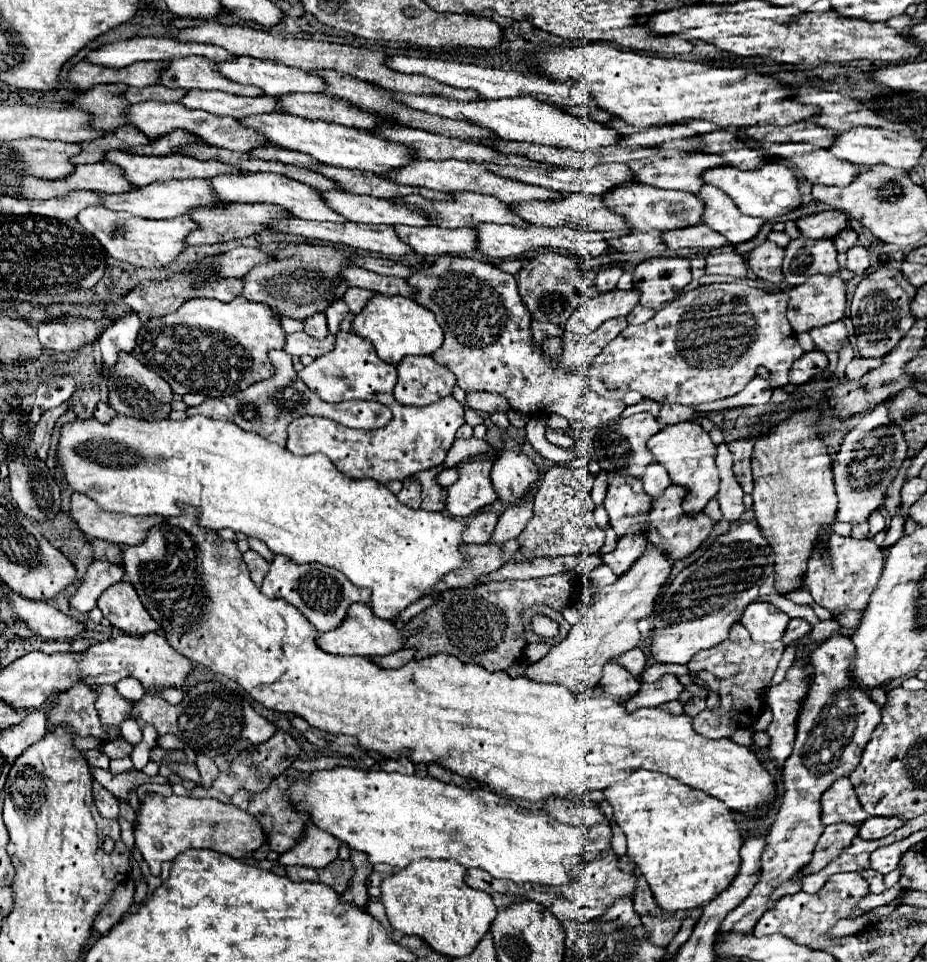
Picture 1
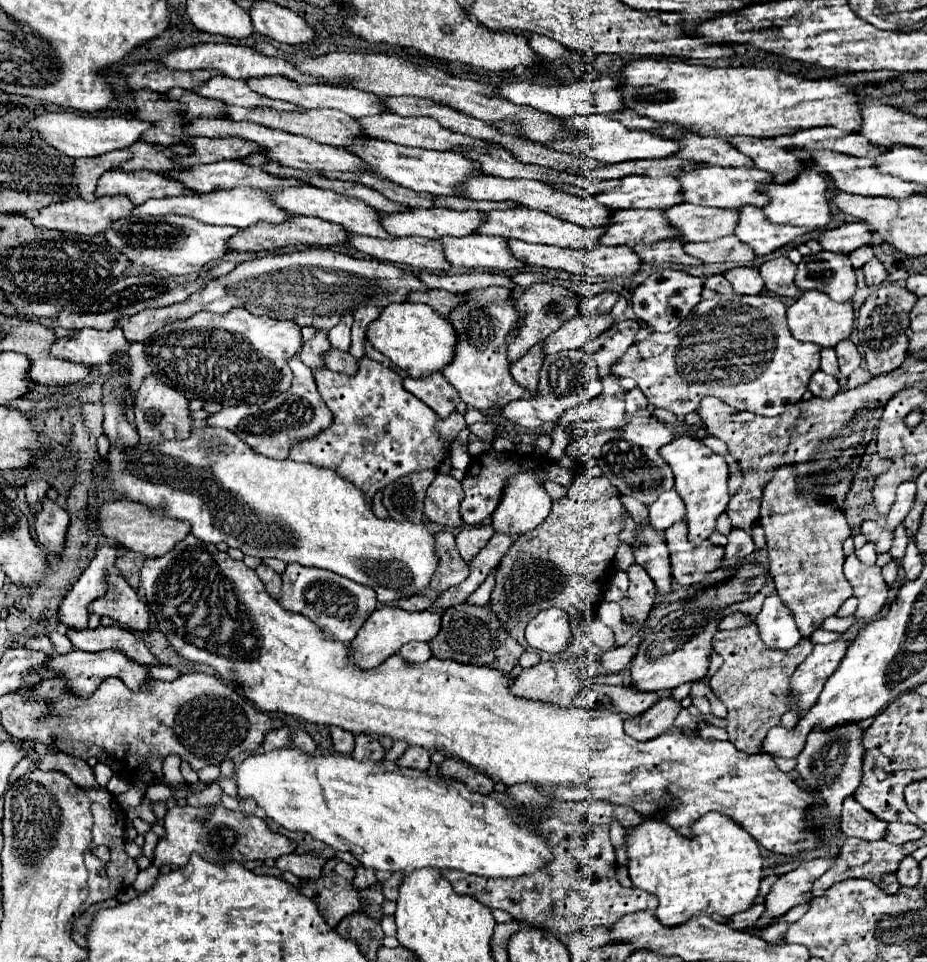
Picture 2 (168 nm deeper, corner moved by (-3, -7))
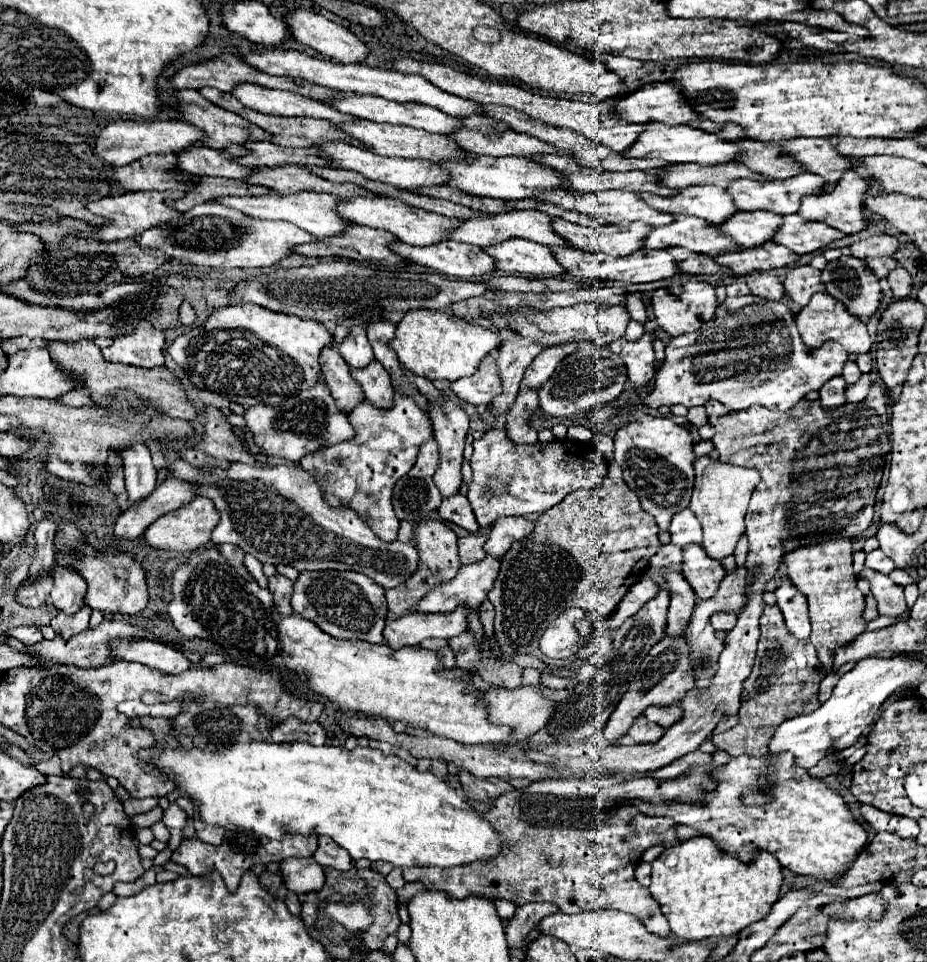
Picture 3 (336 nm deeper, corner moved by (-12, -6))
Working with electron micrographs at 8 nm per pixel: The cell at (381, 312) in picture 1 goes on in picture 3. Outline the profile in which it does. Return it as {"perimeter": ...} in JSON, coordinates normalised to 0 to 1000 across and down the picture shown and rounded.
{"perimeter":[[[448,321],[439,323],[426,344],[422,363],[428,367],[433,379],[448,390],[461,392],[463,396],[493,396],[495,392],[510,390],[519,379],[519,373],[540,361],[538,346],[523,342],[510,334],[497,334],[495,330],[478,323]]]}

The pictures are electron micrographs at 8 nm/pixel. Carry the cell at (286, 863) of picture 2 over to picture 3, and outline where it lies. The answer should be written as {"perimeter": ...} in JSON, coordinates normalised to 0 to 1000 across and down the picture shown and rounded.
{"perimeter":[[[307,893],[301,899],[307,922],[320,930],[344,926],[348,922],[348,901],[333,893]]]}

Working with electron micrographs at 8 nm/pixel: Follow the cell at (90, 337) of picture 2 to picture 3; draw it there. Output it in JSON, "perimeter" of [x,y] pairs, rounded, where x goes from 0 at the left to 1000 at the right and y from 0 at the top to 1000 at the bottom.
{"perimeter":[[[143,334],[146,342],[141,348],[122,352],[122,359],[111,363],[111,371],[122,377],[137,377],[148,381],[176,381],[176,344],[167,342],[161,334]]]}

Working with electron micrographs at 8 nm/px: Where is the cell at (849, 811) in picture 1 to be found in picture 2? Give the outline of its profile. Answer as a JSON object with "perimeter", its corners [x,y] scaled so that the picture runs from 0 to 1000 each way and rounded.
{"perimeter":[[[915,827],[908,836],[908,850],[906,850],[906,863],[910,869],[930,871],[930,873],[949,873],[956,854],[947,852],[943,846],[932,842],[919,827]]]}

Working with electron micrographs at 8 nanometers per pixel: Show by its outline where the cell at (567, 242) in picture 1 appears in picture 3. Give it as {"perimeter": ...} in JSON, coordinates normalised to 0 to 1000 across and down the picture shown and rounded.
{"perimeter":[[[594,257],[594,259],[614,286],[631,292],[648,290],[648,292],[672,292],[672,294],[702,294],[702,292],[728,288],[732,284],[730,271],[715,259],[711,261],[691,259],[691,263],[683,263],[679,267],[657,267],[653,263],[633,263],[618,257]]]}

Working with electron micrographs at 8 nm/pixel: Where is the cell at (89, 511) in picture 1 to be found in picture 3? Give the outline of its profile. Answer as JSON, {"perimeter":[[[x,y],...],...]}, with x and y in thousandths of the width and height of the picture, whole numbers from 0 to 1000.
{"perimeter":[[[213,517],[204,525],[197,525],[189,531],[182,531],[174,535],[167,544],[163,544],[156,552],[156,560],[161,567],[172,571],[184,571],[184,573],[210,573],[228,562],[228,552],[236,544],[236,531],[232,529],[230,521],[223,517]]]}

